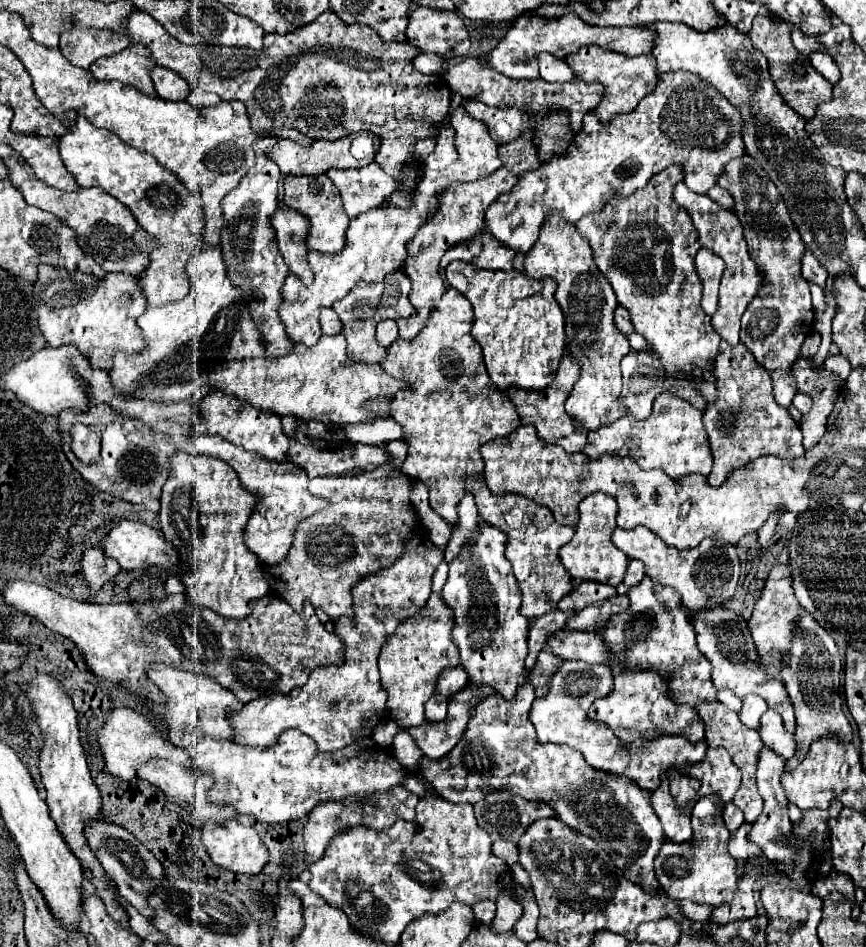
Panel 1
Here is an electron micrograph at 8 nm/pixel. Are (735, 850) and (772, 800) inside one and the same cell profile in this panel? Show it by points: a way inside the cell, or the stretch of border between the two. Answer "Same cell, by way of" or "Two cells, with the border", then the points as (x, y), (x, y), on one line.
Two cells, with the border (752, 823), (752, 830), (749, 832), (748, 837), (749, 840), (751, 840), (751, 842), (758, 844), (758, 847), (762, 848), (763, 858)

